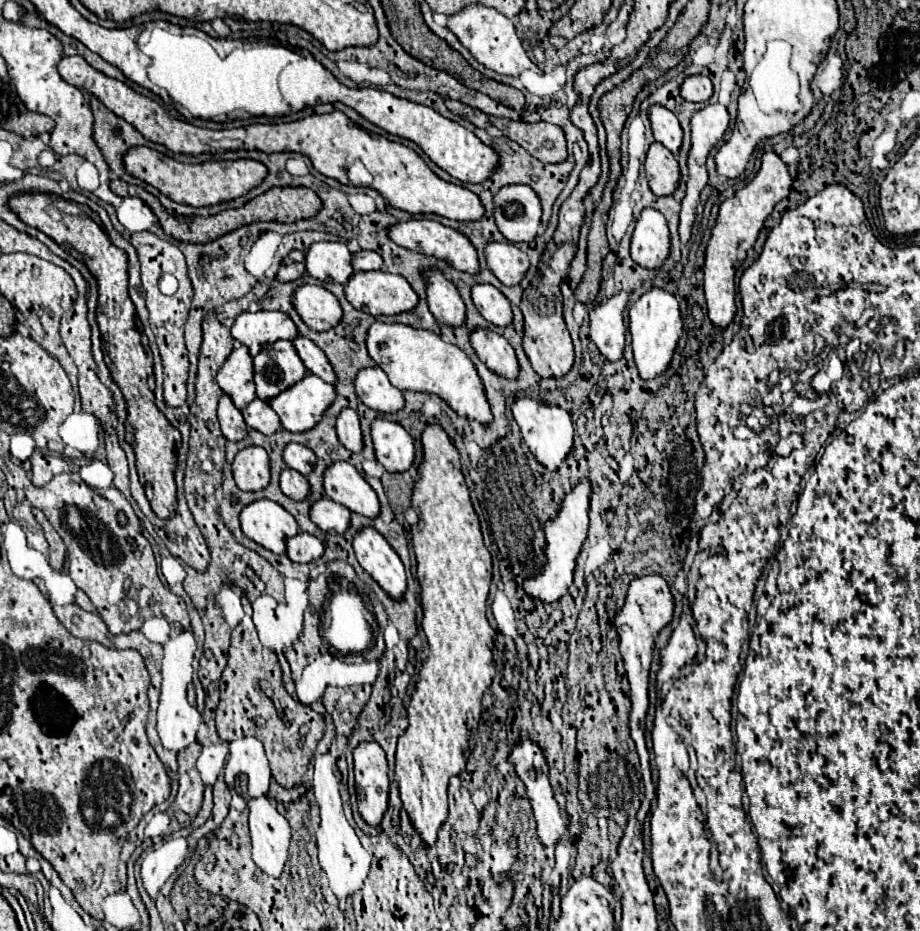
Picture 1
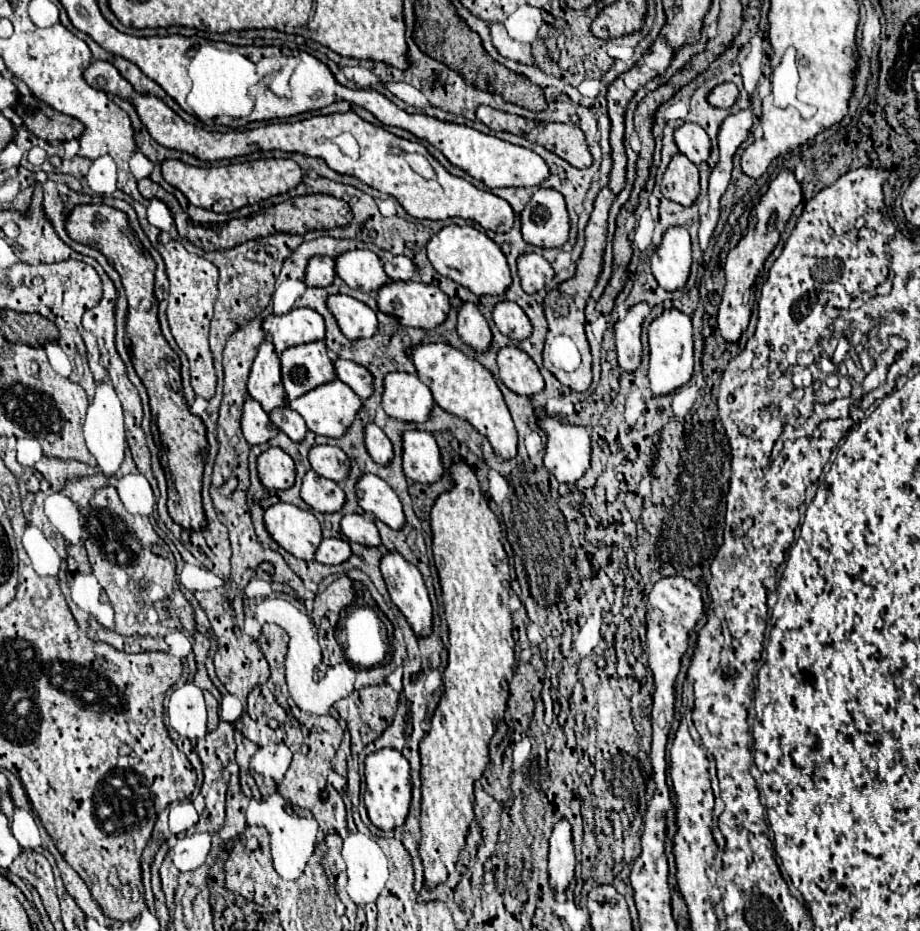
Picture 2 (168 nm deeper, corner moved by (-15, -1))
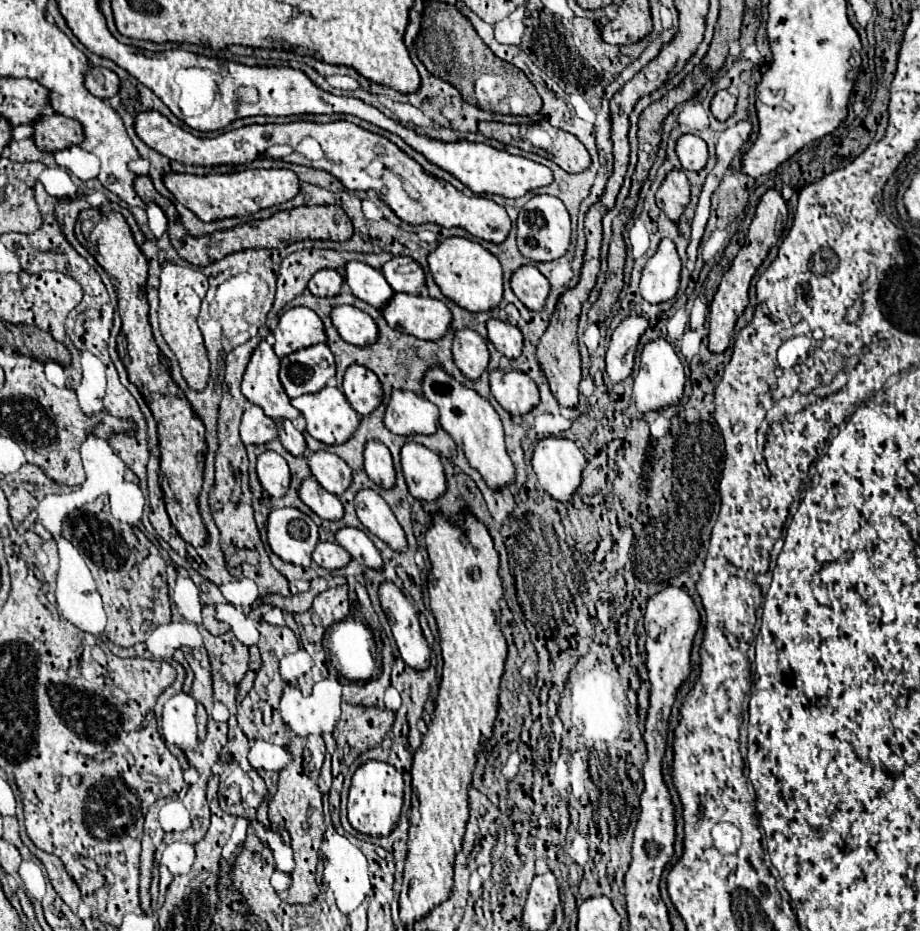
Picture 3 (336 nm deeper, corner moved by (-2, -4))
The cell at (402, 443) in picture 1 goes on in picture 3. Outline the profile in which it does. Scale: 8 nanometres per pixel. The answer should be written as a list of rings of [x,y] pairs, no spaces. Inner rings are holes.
[[[406,442],[400,452],[402,474],[408,484],[408,492],[418,500],[436,500],[446,492],[446,478],[440,456],[426,446]]]

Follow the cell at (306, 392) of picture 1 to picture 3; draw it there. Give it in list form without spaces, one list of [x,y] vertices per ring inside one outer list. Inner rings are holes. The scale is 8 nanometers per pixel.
[[[334,386],[292,398],[290,404],[302,412],[306,432],[324,444],[344,444],[360,424],[360,416]]]

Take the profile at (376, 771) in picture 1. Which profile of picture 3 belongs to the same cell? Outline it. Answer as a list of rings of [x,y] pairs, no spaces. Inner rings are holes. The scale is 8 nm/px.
[[[380,760],[364,762],[352,776],[350,796],[348,796],[348,820],[352,828],[370,836],[388,836],[398,822],[402,808],[402,774]]]

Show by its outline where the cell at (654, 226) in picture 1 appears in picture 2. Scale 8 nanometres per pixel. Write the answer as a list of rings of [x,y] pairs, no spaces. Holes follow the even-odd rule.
[[[671,227],[651,257],[651,271],[665,291],[683,289],[691,269],[691,241],[685,227]]]

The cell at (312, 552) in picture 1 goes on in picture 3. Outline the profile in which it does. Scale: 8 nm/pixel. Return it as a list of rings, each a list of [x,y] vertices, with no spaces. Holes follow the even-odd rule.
[[[318,542],[312,560],[322,568],[334,570],[346,566],[350,562],[350,554],[336,542]]]

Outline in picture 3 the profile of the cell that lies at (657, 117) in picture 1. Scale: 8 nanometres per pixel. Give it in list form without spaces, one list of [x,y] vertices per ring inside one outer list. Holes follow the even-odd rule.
[[[684,134],[676,140],[676,154],[684,170],[702,170],[708,160],[706,142],[694,134]]]

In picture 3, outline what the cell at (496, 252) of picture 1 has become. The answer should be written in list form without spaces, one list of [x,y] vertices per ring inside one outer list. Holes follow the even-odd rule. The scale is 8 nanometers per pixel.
[[[534,264],[520,266],[510,278],[510,286],[520,298],[520,302],[530,310],[540,310],[550,290],[548,280],[540,274],[540,270]]]

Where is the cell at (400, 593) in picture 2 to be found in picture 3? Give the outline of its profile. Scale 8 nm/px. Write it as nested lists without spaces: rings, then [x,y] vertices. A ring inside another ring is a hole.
[[[384,580],[380,584],[378,596],[382,610],[386,612],[386,618],[392,626],[392,634],[402,660],[416,670],[428,668],[430,648],[426,644],[426,638],[418,622],[418,612],[410,598],[390,580]]]

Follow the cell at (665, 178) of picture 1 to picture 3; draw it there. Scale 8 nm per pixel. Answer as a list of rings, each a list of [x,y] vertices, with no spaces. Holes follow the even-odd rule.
[[[670,170],[656,190],[658,208],[670,218],[678,220],[690,202],[690,182],[682,170]]]

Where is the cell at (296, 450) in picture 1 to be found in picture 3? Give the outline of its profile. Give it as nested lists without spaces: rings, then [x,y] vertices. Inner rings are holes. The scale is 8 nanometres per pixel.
[[[324,450],[312,452],[308,456],[308,468],[312,476],[320,482],[320,486],[330,494],[340,496],[346,490],[346,486],[350,486],[350,478],[352,478],[350,466],[336,454]]]

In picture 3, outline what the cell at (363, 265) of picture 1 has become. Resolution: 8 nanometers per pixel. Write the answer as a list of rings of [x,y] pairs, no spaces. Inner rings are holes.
[[[392,258],[382,266],[382,274],[394,292],[402,290],[408,294],[420,294],[420,290],[424,288],[424,272],[412,258]]]

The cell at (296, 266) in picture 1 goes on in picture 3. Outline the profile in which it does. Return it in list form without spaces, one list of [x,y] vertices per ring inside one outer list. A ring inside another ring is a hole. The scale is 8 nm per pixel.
[[[332,268],[318,270],[308,282],[308,290],[314,296],[336,296],[340,292],[340,286],[342,286],[342,276]]]

